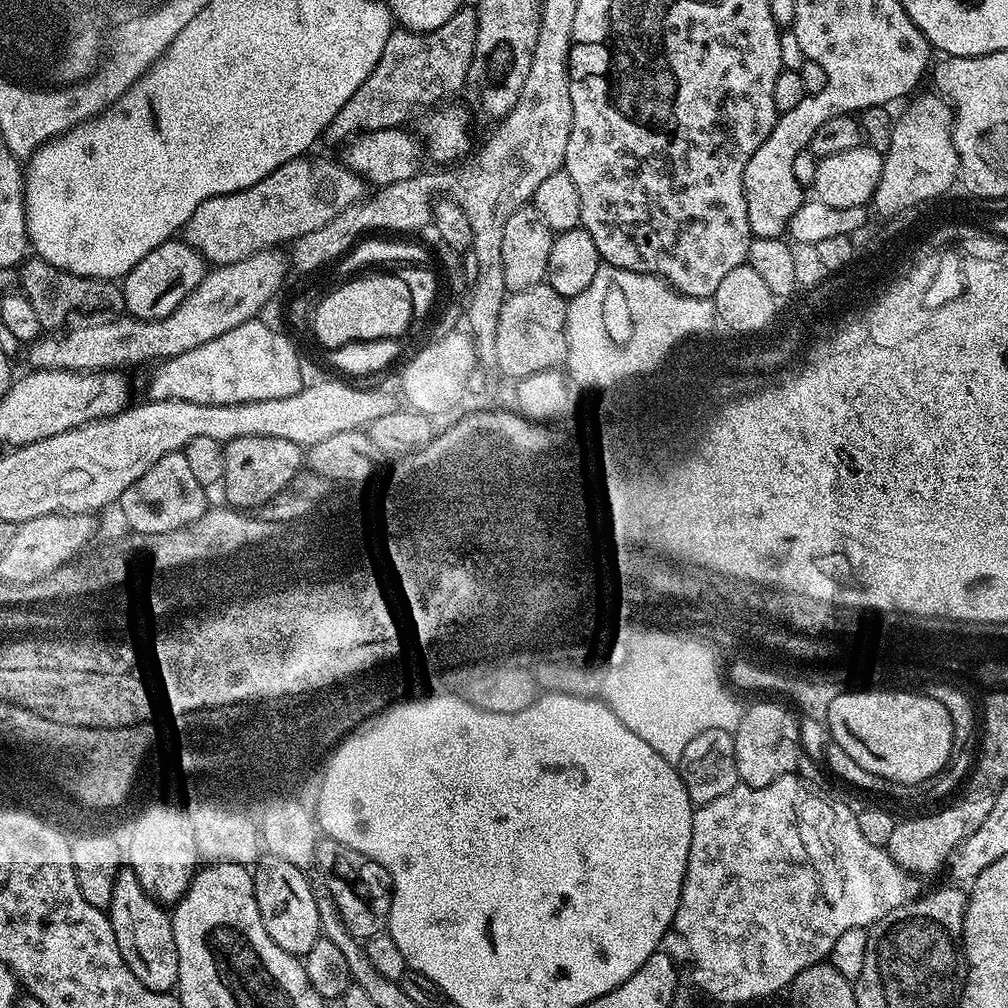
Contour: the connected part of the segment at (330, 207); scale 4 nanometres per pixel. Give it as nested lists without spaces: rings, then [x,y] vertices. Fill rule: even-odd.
[[[308,159],[286,162],[246,190],[206,198],[182,229],[184,243],[209,265],[233,264],[263,248],[284,246],[302,234],[310,234],[310,230],[326,226],[342,210],[365,199],[366,181],[357,172],[351,172],[337,161],[335,164],[332,160]]]

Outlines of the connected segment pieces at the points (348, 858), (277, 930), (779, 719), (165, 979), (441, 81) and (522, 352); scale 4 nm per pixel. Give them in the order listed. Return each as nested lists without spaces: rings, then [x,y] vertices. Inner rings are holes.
[[[324,838],[316,845],[315,871],[320,871],[323,891],[338,906],[342,922],[346,922],[352,935],[367,942],[371,936],[385,931],[392,905],[392,879],[378,862],[368,859],[358,850],[347,848],[337,840]]]
[[[268,858],[262,864],[255,869],[252,877],[258,914],[262,914],[262,926],[266,926],[266,934],[270,934],[270,938],[274,938],[274,942],[278,942],[282,950],[286,950],[291,956],[302,958],[310,950],[310,946],[314,946],[314,942],[322,939],[317,893],[312,892],[312,884],[308,881],[309,873],[294,866],[294,862],[275,858]]]
[[[752,704],[743,709],[740,724],[734,733],[734,758],[737,759],[737,774],[739,783],[751,788],[770,786],[778,778],[795,773],[798,766],[798,756],[801,751],[799,723],[797,717],[792,717],[780,704]]]
[[[121,870],[116,873],[114,890],[106,911],[114,930],[114,938],[118,938],[118,950],[122,950],[126,966],[134,970],[134,978],[155,992],[172,992],[180,983],[178,946],[174,942],[172,918],[165,905],[144,889],[132,871]]]
[[[472,6],[460,7],[450,22],[438,26],[433,32],[394,30],[386,38],[386,46],[382,46],[382,54],[366,82],[354,90],[350,102],[346,102],[329,122],[322,137],[323,143],[339,145],[361,132],[407,125],[415,108],[427,109],[455,97],[452,95],[460,87],[465,87],[477,38],[478,18]]]
[[[547,282],[511,293],[502,306],[502,314],[498,314],[498,332],[494,338],[494,363],[499,371],[505,377],[521,378],[559,369],[568,359],[567,309],[568,300]]]

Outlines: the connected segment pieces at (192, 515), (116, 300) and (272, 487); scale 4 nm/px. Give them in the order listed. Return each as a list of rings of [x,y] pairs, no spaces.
[[[183,451],[166,454],[155,462],[146,474],[121,494],[118,508],[124,515],[127,526],[133,532],[142,534],[163,534],[170,530],[186,527],[210,507],[206,490],[194,478],[190,465],[186,463]]]
[[[39,258],[25,259],[19,265],[18,272],[21,277],[28,276],[29,282],[32,283],[26,292],[38,314],[41,329],[56,330],[52,328],[58,327],[67,316],[72,316],[75,312],[120,314],[125,311],[123,287],[111,280],[98,280],[94,276],[75,276],[72,272],[62,272],[50,262]]]
[[[236,437],[224,444],[223,498],[239,510],[256,510],[274,498],[302,468],[302,448],[278,437]]]

